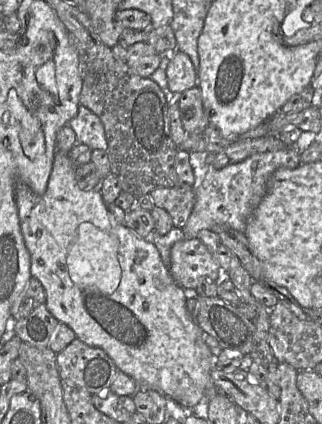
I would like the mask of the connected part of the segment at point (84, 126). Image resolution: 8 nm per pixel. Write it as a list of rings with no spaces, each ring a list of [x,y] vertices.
[[[80,103],[78,113],[69,125],[74,130],[79,143],[88,145],[92,150],[107,151],[108,143],[104,125],[98,115],[89,108]]]

